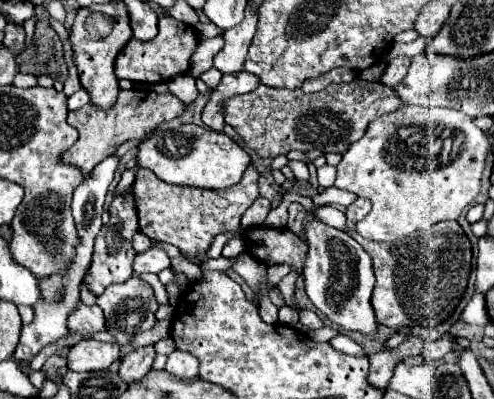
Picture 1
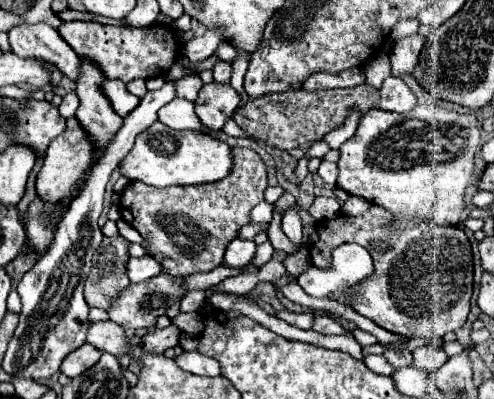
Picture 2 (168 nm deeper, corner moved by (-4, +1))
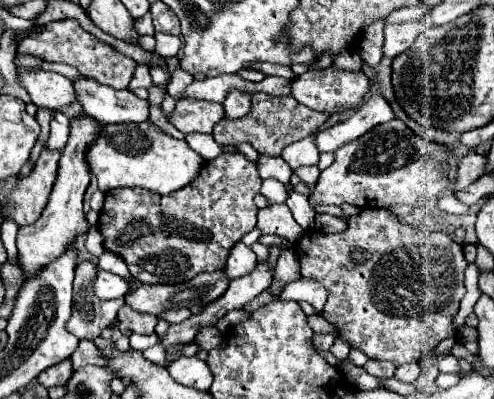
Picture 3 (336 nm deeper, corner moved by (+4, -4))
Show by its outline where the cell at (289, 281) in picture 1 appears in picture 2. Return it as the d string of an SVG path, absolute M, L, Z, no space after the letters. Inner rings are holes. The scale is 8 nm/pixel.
M308 248L298 250L296 254L290 254L284 258L284 268L288 274L292 276L300 276L302 270L310 268L310 260L308 260Z

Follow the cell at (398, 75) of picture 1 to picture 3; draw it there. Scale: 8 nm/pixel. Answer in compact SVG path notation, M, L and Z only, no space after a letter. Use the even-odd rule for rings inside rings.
M402 23L402 25L386 25L384 27L384 55L394 59L396 55L410 49L420 33L420 23Z

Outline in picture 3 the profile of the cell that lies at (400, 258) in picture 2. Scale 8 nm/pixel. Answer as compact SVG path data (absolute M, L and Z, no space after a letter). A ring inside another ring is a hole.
M364 209L348 219L348 227L342 233L304 231L294 251L300 261L300 273L322 283L328 291L324 319L340 325L340 337L370 355L370 359L386 359L396 365L418 361L452 333L452 319L466 293L464 269L468 263L462 245L446 233L406 225L390 209Z

